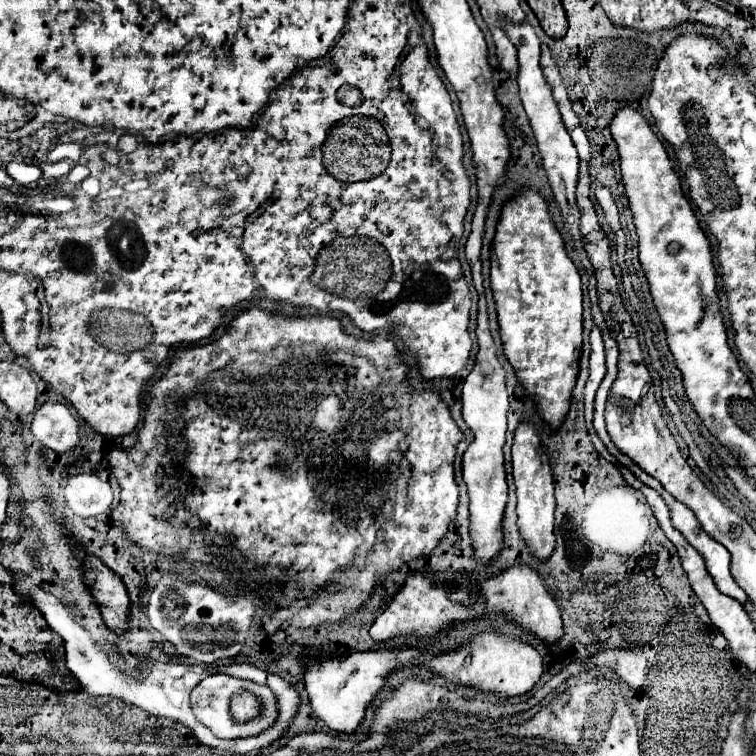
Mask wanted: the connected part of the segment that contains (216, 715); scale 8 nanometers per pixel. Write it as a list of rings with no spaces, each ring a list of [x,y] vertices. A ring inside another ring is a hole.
[[[210,675],[206,679],[200,681],[198,687],[194,687],[194,693],[190,693],[190,703],[192,703],[192,711],[196,715],[196,719],[206,725],[216,737],[220,739],[242,739],[242,737],[256,737],[258,733],[264,733],[266,729],[270,729],[276,719],[278,719],[278,699],[272,693],[270,687],[254,683],[254,681],[244,681],[244,679],[236,679],[230,675]],[[234,689],[250,689],[254,693],[258,693],[258,697],[262,697],[262,715],[254,721],[248,721],[246,725],[234,725],[234,721],[230,721],[230,693],[234,693]]]

